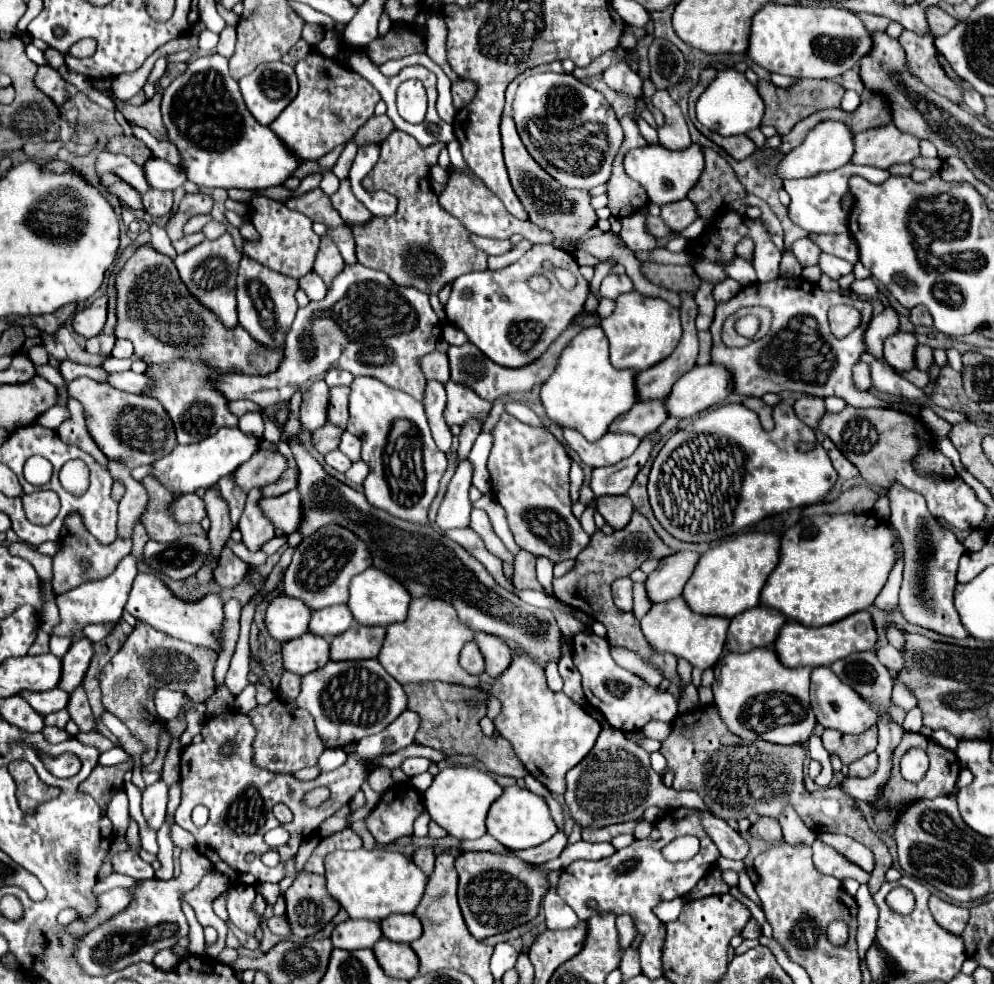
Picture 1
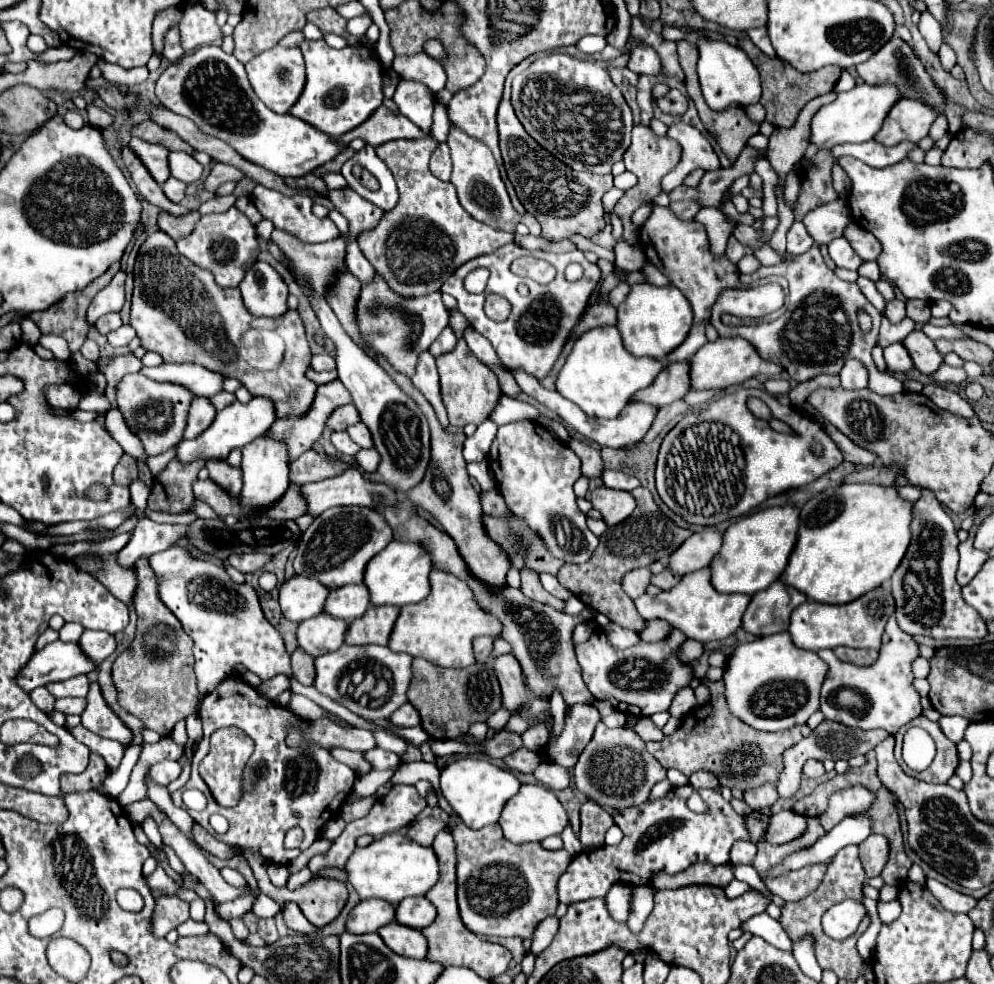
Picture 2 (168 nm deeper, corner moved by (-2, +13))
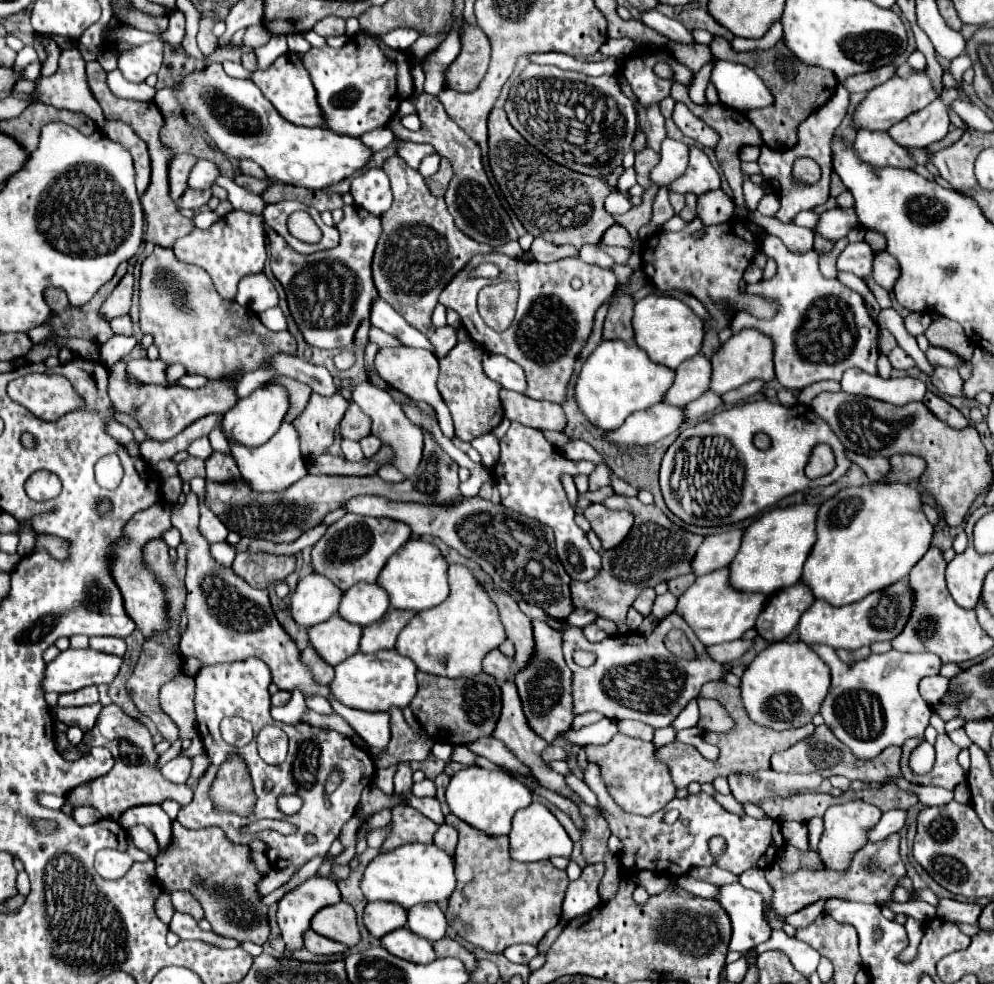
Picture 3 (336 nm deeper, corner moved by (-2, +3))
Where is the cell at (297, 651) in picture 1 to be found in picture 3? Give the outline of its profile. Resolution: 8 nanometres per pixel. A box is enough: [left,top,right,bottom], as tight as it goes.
[308,615,362,665]

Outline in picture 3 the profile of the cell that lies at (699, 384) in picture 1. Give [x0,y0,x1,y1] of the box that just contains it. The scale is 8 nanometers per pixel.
[710,329,774,395]

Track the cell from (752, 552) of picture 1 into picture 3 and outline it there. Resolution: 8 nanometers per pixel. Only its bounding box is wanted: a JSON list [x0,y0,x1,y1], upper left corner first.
[730,503,820,595]

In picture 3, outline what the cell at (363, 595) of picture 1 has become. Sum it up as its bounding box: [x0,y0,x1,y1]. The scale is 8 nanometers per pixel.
[378,539,448,611]

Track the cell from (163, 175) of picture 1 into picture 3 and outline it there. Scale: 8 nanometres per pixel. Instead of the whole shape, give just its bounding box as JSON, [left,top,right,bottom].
[190,161,220,189]

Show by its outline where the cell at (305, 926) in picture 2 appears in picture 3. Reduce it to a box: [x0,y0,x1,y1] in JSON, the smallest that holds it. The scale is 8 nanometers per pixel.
[304,931,348,955]

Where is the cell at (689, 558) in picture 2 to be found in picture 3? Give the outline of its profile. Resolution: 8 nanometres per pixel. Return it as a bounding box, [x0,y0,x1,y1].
[692,529,744,577]

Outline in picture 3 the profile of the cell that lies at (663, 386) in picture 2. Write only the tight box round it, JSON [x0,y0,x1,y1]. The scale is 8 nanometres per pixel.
[666,355,710,407]

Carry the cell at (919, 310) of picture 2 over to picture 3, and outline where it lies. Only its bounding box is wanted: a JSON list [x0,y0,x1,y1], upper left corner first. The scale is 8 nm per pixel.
[926,317,974,363]

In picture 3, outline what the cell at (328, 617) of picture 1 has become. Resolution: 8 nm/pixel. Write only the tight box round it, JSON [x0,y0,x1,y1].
[338,583,390,625]

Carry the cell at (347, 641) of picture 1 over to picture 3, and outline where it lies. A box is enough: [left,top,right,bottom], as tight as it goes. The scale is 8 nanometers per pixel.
[360,609,416,653]

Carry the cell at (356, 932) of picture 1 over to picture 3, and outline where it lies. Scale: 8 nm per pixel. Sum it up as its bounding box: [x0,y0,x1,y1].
[364,901,406,937]

